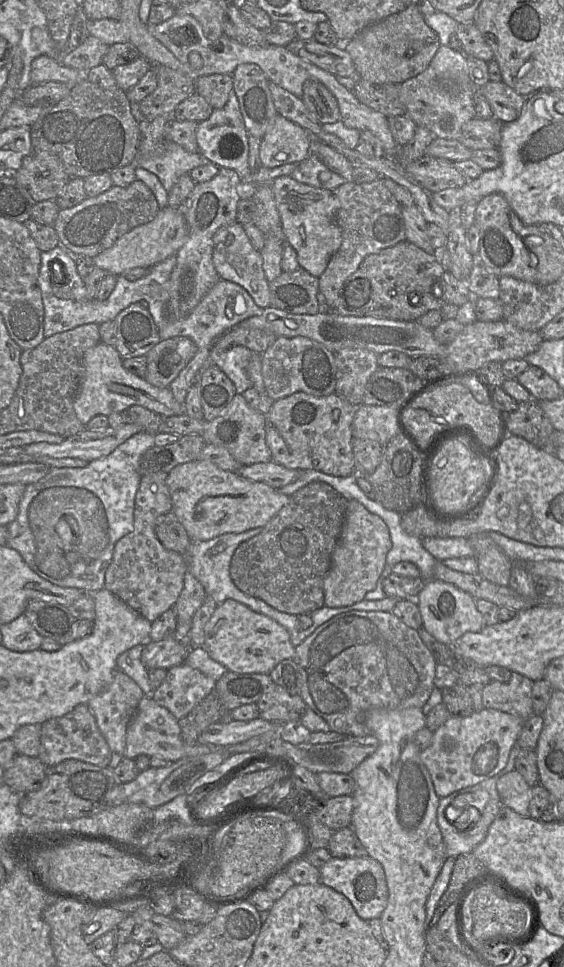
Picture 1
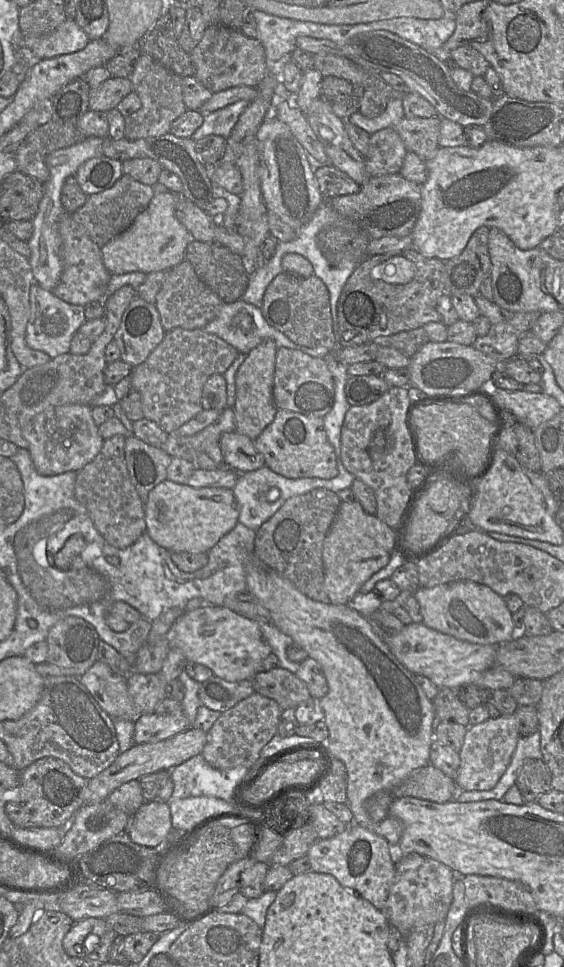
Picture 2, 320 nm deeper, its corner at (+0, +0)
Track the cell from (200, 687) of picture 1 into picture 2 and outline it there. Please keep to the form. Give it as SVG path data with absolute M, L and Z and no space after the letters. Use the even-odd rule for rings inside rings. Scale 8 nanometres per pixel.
M183 712L161 716L156 713L140 715L134 722L135 744L156 743L186 731L191 726Z

